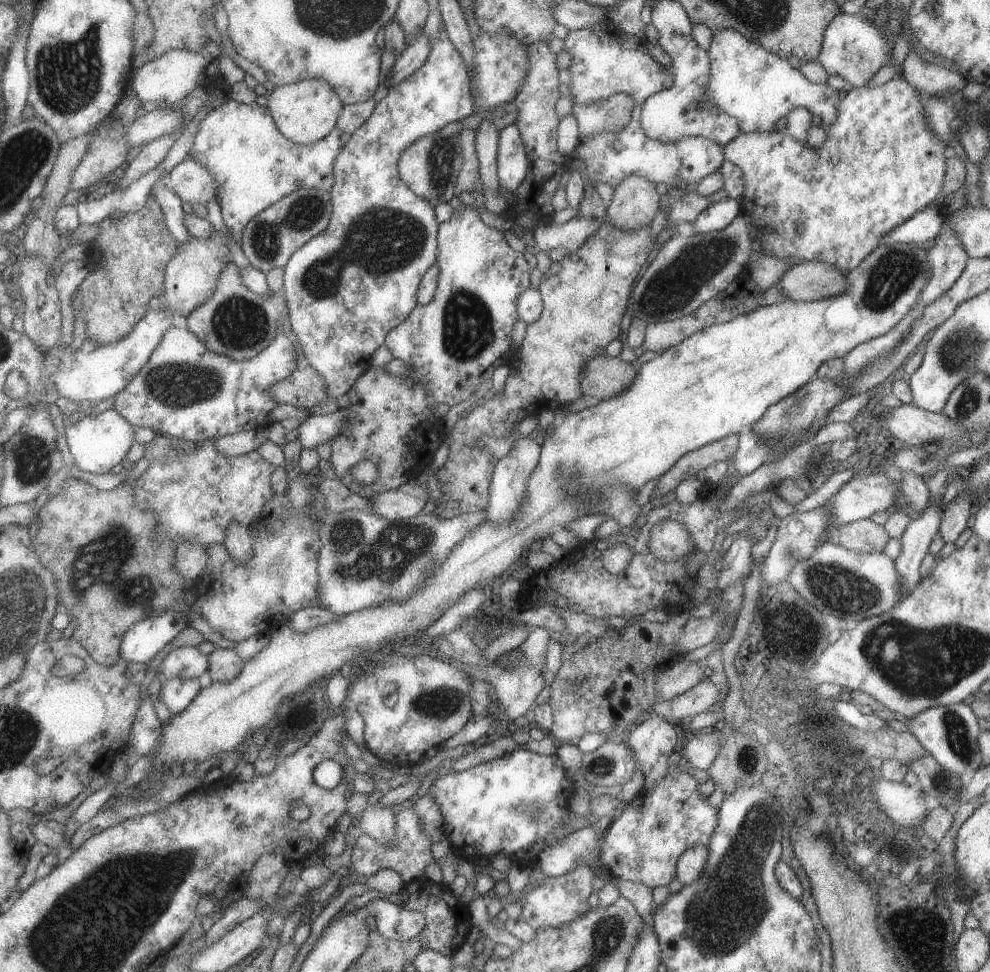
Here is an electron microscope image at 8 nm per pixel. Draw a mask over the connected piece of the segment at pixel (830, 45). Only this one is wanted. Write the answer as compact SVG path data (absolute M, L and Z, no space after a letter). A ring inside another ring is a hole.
M839 12L824 28L822 45L815 61L828 74L840 76L851 88L866 86L881 66L890 64L891 42L880 31L872 20L864 19L860 14Z

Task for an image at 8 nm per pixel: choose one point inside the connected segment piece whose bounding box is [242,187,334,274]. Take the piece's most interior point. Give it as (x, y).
(270, 240)

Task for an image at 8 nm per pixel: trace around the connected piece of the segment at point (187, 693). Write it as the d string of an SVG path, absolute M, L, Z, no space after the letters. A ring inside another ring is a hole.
M170 678L162 683L158 698L170 706L173 714L177 714L183 712L193 702L201 689L201 682L198 679Z

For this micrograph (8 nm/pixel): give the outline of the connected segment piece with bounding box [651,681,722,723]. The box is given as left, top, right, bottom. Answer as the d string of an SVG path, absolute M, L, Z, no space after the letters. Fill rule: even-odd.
M701 681L681 694L672 696L672 699L659 700L653 706L651 714L657 714L670 723L679 722L686 716L707 711L707 708L721 698L722 695L712 682Z

